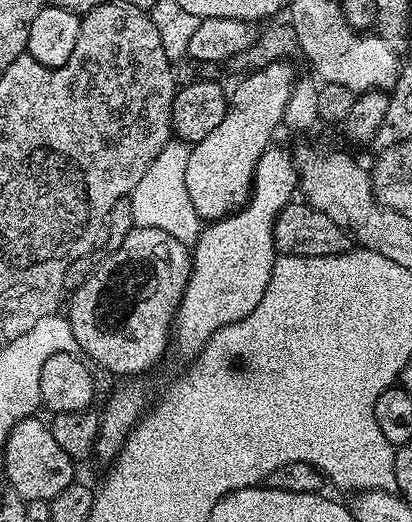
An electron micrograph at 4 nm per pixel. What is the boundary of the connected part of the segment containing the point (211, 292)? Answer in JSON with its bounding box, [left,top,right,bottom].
[174,148,300,355]

